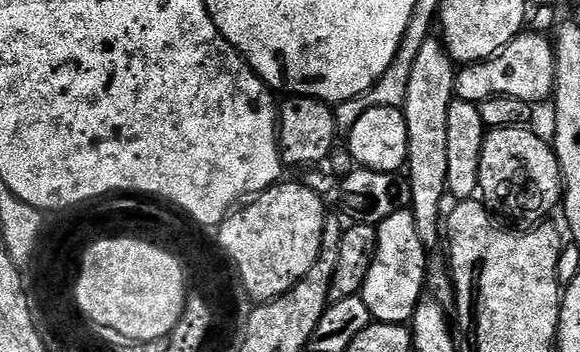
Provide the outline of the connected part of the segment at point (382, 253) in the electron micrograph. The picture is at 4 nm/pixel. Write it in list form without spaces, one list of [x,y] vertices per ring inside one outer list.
[[[399,207],[384,222],[380,222],[378,229],[378,253],[372,258],[372,266],[368,269],[368,278],[364,278],[361,298],[364,306],[368,306],[371,321],[379,324],[409,325],[414,319],[414,311],[428,288],[428,249],[420,242],[420,233],[416,230],[416,218],[409,207]]]

